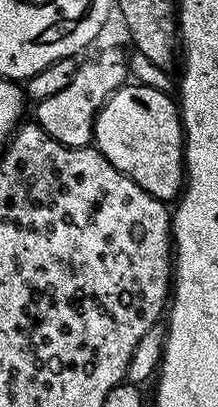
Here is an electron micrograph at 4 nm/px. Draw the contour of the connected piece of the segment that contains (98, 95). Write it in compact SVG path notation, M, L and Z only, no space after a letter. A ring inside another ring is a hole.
M104 50L97 58L80 62L78 72L74 72L74 80L58 96L35 103L34 120L58 144L63 146L86 146L93 141L96 114L106 104L106 100L115 90L125 85L129 77L128 59L125 51Z

